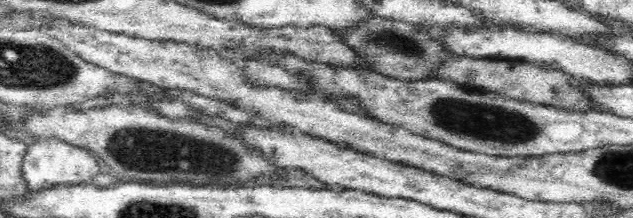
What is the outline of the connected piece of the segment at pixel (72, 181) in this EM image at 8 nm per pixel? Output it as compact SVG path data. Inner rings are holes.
M30 140L23 157L23 176L33 191L47 191L53 187L75 187L83 183L92 183L99 175L99 163L93 154L85 148L71 145L61 140Z

